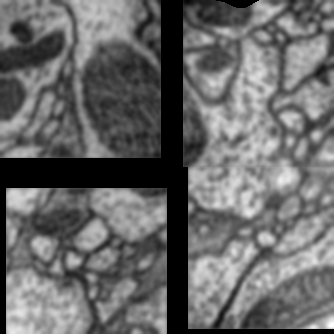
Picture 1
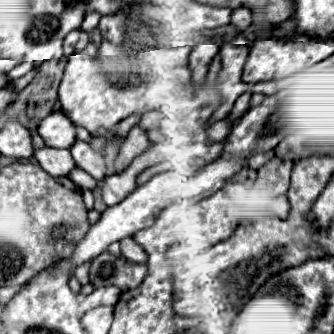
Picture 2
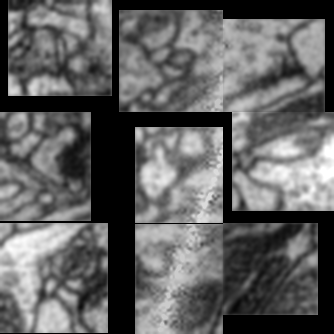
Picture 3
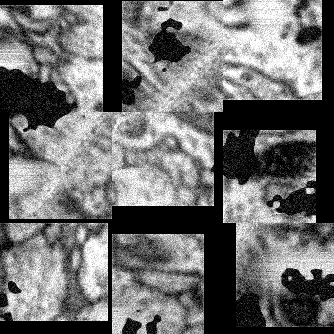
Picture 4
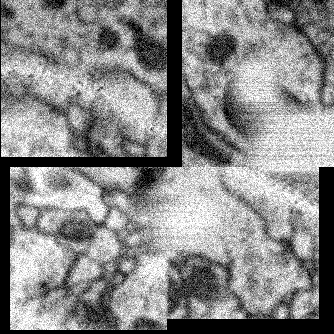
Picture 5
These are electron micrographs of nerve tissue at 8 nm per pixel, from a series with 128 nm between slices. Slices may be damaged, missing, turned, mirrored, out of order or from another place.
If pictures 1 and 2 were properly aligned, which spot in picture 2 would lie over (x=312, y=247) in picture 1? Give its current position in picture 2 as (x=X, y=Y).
(x=280, y=203)

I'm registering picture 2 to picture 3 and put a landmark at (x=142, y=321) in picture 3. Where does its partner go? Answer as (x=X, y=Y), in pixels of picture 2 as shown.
(x=147, y=320)

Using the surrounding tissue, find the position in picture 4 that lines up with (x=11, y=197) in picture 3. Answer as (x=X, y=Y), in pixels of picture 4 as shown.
(x=72, y=17)

